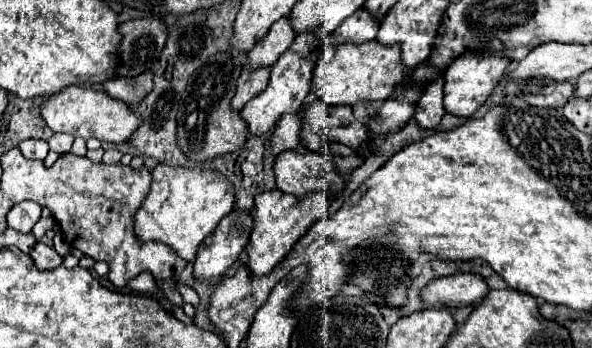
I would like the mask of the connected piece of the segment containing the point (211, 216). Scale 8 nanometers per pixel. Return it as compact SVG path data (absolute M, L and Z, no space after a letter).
M157 164L147 198L135 214L135 232L141 240L159 240L169 244L183 260L193 260L197 246L209 236L221 218L235 208L235 188L215 170L181 168Z

